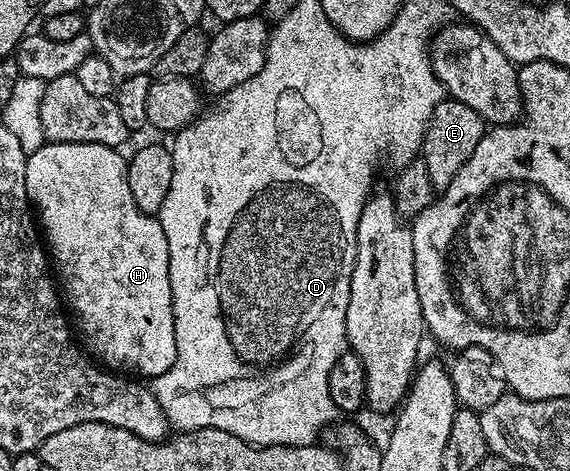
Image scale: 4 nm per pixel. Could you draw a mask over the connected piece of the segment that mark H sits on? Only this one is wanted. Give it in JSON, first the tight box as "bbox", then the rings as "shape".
{"bbox":[25,142,177,376],"shape":[[[44,142],[27,157],[25,189],[30,206],[37,212],[37,223],[62,298],[68,308],[75,310],[75,319],[87,338],[86,346],[95,350],[94,358],[104,359],[99,361],[123,373],[151,371],[156,376],[165,373],[177,357],[169,285],[169,241],[165,241],[158,218],[137,209],[127,180],[127,159],[119,154],[116,148],[105,145]]]}

